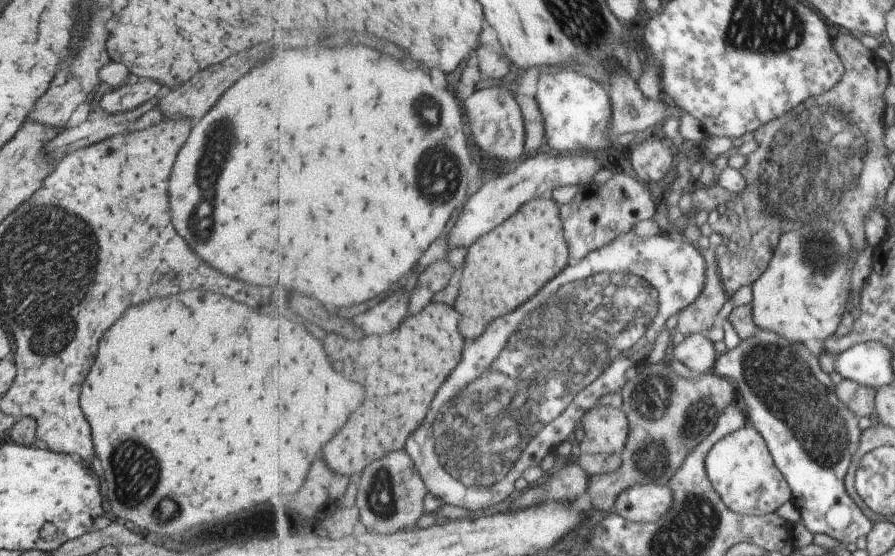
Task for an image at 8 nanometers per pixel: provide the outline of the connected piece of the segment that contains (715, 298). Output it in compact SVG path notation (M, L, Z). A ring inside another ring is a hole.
M716 260L711 262L711 269L707 271L706 286L701 296L685 311L680 312L676 330L685 337L708 332L715 324L717 314L721 312L728 298L729 292L720 276Z

